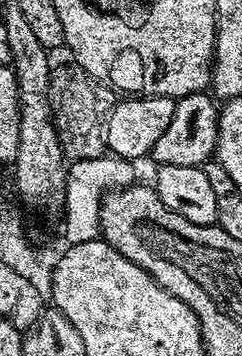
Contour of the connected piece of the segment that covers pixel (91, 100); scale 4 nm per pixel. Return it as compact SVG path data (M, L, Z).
M80 64L62 66L51 73L49 98L59 145L68 161L97 159L108 151L107 119L115 108L117 96L104 81L93 78Z

